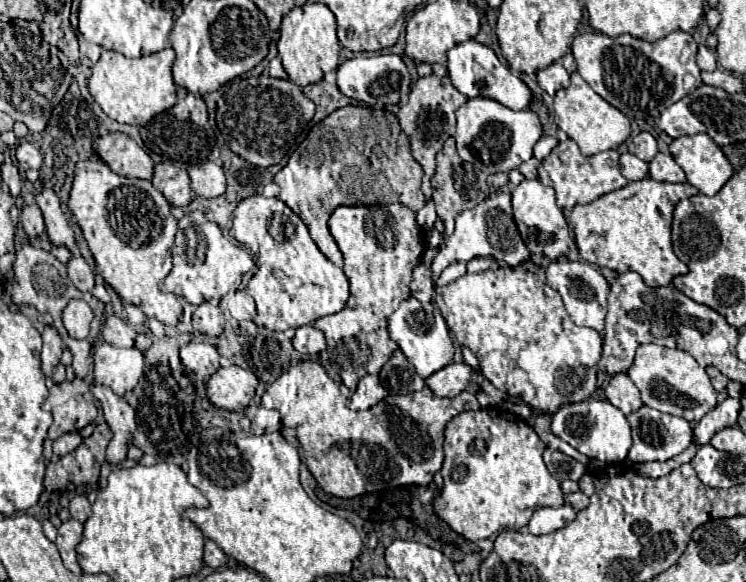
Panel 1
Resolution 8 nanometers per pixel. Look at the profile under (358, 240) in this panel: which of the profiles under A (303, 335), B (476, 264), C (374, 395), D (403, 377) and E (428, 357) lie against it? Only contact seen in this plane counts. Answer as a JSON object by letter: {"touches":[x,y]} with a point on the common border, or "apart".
{"A":{"touches":[323,336]},"B":"apart","C":{"touches":[361,377]},"D":{"touches":[386,360]},"E":{"touches":[387,323]}}

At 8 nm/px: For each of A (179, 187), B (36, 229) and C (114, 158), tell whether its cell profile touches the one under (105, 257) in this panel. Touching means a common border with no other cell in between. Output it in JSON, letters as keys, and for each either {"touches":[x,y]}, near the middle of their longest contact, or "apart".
{"A":{"touches":[161,193]},"B":"apart","C":{"touches":[121,175]}}

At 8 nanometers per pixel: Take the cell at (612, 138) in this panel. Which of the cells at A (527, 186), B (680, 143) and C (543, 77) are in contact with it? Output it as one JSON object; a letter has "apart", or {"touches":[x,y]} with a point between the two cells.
{"A":"apart","B":"apart","C":{"touches":[563,87]}}

